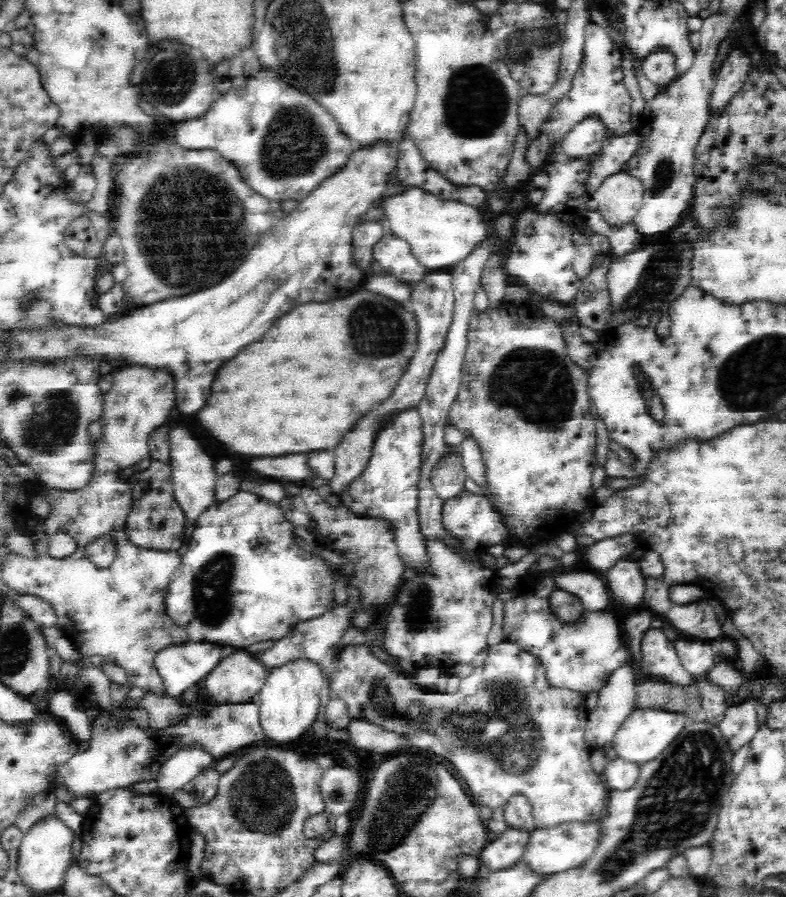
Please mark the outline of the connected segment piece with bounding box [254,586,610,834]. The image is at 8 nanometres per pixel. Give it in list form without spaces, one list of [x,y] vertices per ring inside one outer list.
[[[350,586],[346,604],[336,604],[326,614],[299,622],[286,636],[275,641],[270,650],[264,650],[254,658],[267,670],[298,658],[317,662],[323,668],[326,679],[331,681],[331,694],[346,702],[352,719],[397,734],[410,742],[411,749],[428,752],[445,761],[463,781],[472,802],[492,808],[492,817],[484,820],[488,831],[498,834],[507,829],[503,812],[508,800],[515,795],[523,795],[530,803],[536,829],[572,822],[599,822],[604,818],[610,792],[603,784],[602,775],[592,769],[589,759],[591,749],[583,741],[584,726],[589,716],[587,694],[583,690],[553,686],[547,670],[534,654],[504,640],[498,645],[487,646],[470,674],[462,678],[456,694],[422,690],[418,684],[411,682],[408,675],[380,661],[363,645],[341,650],[336,647],[337,640],[350,625],[349,614],[352,611],[361,611],[361,608],[357,604],[357,590]]]

